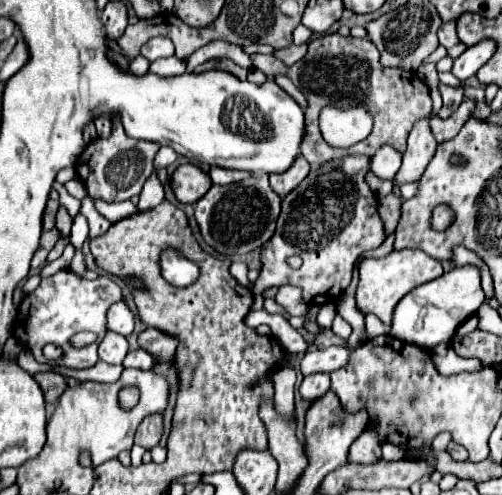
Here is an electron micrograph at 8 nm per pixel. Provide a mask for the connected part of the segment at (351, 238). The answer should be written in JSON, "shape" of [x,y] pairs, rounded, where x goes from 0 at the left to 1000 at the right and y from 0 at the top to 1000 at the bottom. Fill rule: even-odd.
{"shape":[[[693,313],[685,321],[661,321],[633,341],[622,341],[614,358],[562,402],[562,430],[554,438],[550,471],[534,491],[522,495],[518,527],[522,547],[506,572],[506,596],[522,596],[534,580],[562,580],[562,576],[590,576],[602,584],[606,608],[618,616],[649,616],[665,612],[697,576],[701,539],[717,511],[733,503],[749,503],[765,491],[765,455],[753,434],[753,402],[729,370],[729,349],[737,345],[737,317],[733,313]],[[578,515],[602,519],[598,543],[578,543],[570,523]]]}

